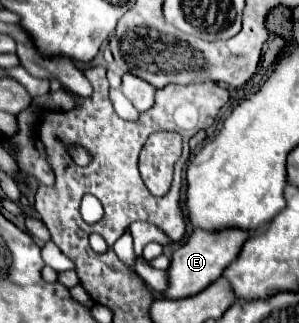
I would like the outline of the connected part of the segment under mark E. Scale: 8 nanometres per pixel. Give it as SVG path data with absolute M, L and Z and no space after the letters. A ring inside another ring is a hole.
M196 229L186 243L182 243L170 257L170 267L168 267L168 287L162 291L164 299L184 299L200 293L206 289L210 283L214 283L226 265L230 265L238 253L244 241L248 239L246 231L240 229L226 229L226 231L216 231L208 233L202 229Z

